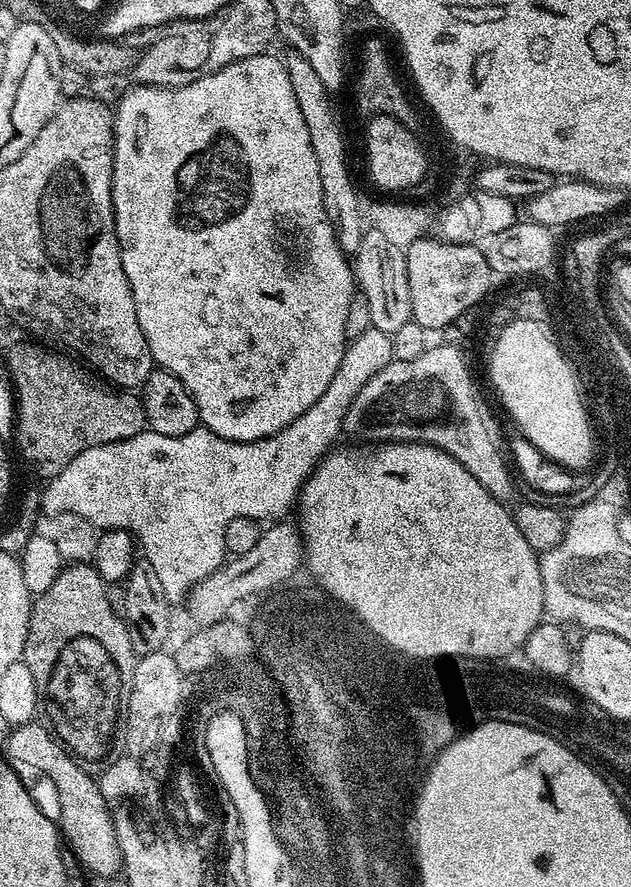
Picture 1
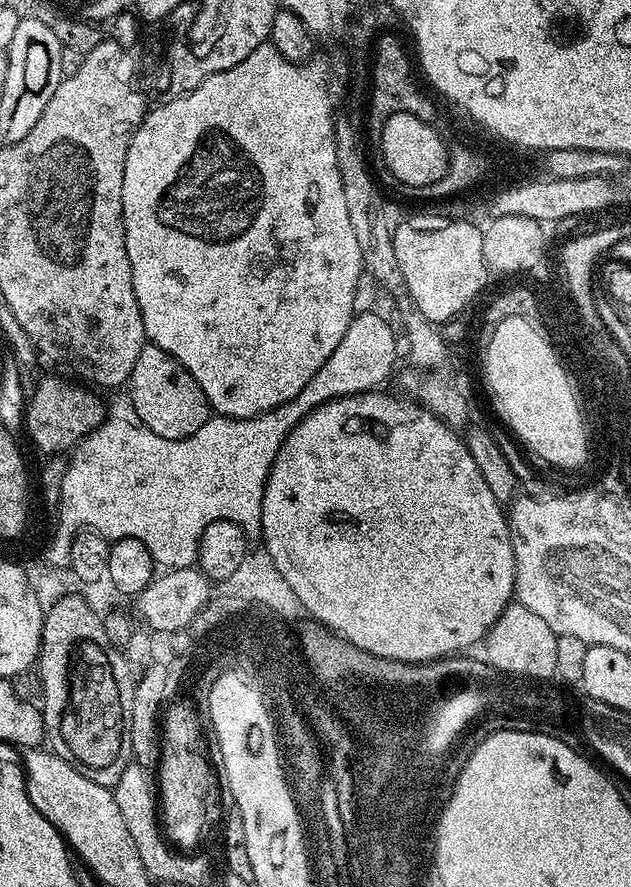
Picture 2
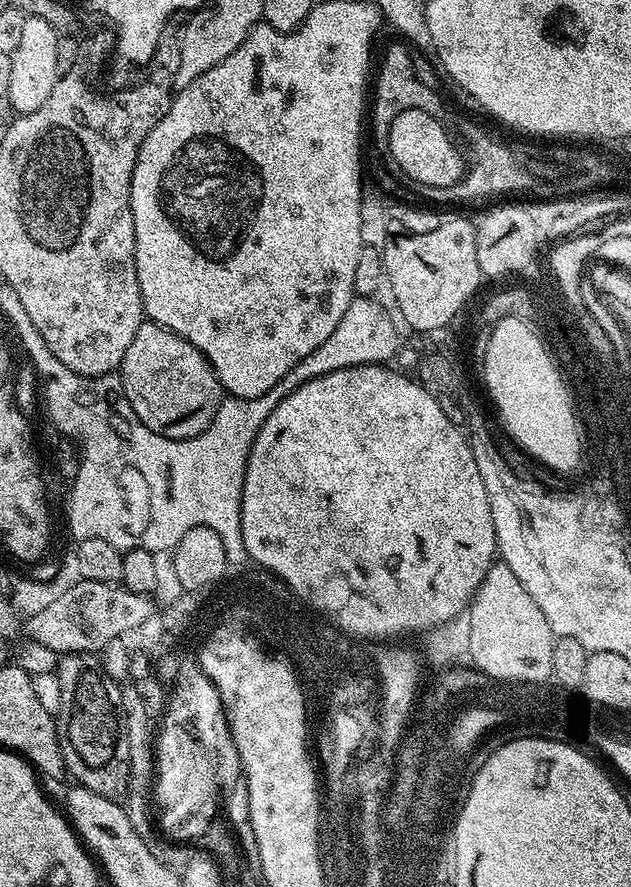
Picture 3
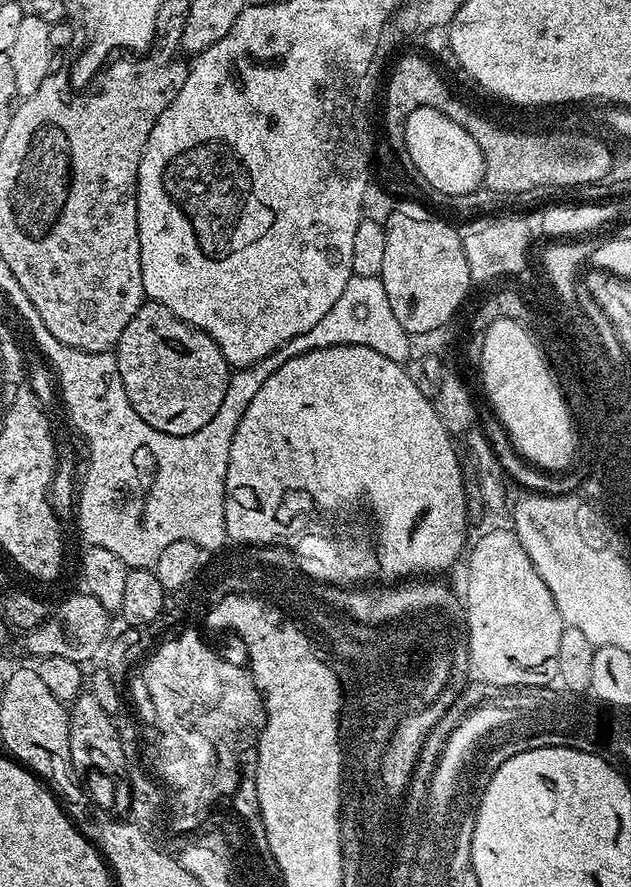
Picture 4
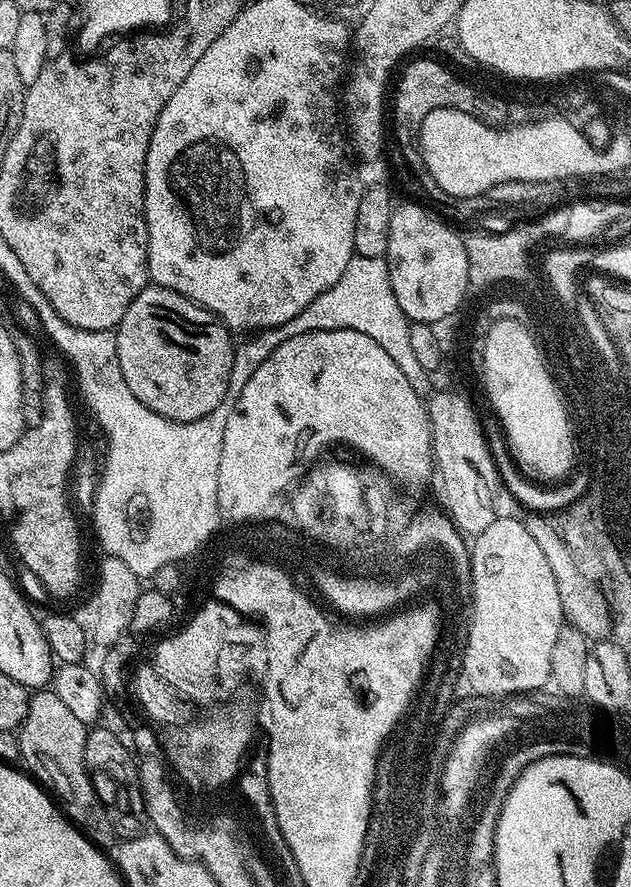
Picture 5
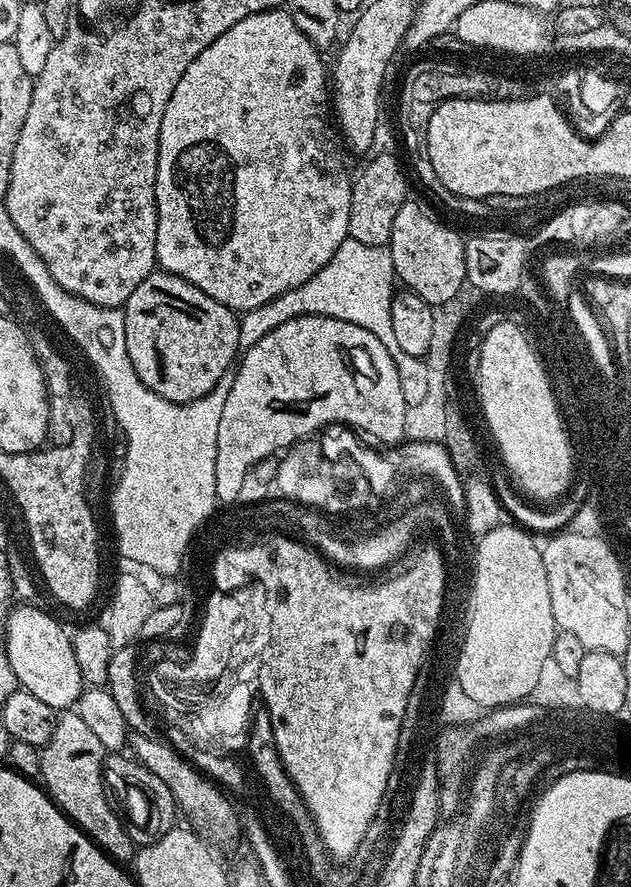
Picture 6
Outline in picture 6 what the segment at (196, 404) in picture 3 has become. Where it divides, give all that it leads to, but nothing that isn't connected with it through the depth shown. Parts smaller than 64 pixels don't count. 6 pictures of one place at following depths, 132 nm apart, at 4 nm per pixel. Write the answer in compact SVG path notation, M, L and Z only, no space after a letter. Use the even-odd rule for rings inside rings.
M163 270L151 272L130 294L122 311L126 354L130 354L134 374L154 394L175 404L189 404L210 394L242 348L237 313L214 302L210 294L202 294L198 286Z

